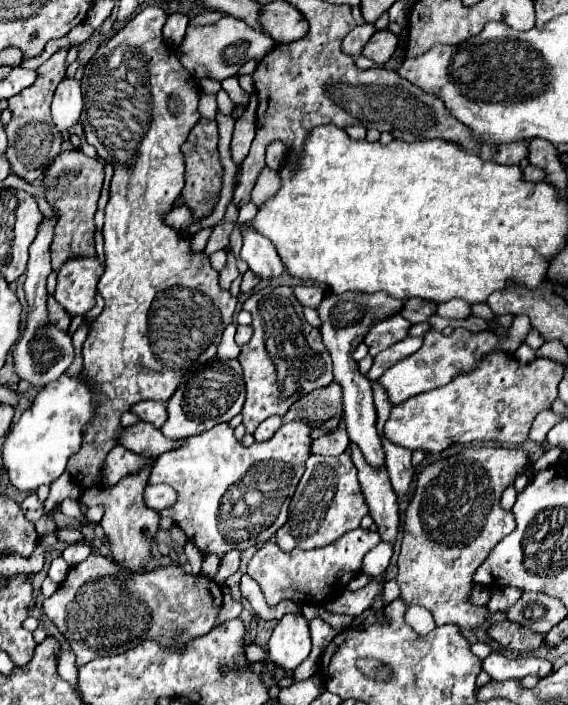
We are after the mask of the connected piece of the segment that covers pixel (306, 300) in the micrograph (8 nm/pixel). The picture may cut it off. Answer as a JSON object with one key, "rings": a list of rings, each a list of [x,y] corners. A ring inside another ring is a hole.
{"rings":[[[297,286],[297,288],[293,288],[293,292],[295,292],[297,300],[309,308],[317,308],[323,300],[323,290],[317,286]]]}

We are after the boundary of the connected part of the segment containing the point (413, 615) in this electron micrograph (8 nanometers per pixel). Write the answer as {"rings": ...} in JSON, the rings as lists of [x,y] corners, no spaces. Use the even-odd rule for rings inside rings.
{"rings":[[[411,606],[407,610],[407,616],[405,616],[407,624],[417,632],[417,634],[429,634],[433,628],[435,628],[435,622],[431,618],[431,612],[427,608],[421,608],[421,606]]]}

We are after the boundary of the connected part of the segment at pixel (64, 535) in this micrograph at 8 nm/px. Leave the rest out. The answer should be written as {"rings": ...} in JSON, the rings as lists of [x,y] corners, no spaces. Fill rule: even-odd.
{"rings":[[[57,529],[56,534],[59,540],[65,541],[68,544],[73,544],[84,539],[83,533],[79,530]]]}

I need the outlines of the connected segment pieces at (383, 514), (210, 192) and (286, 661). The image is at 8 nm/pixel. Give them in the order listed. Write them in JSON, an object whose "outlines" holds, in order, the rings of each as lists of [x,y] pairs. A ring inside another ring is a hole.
{"outlines":[[[[351,444],[351,452],[353,452],[351,454],[353,464],[359,470],[359,484],[369,504],[369,510],[371,510],[369,514],[377,526],[377,532],[383,542],[389,542],[393,546],[401,522],[399,522],[397,498],[395,498],[395,492],[391,490],[387,472],[379,470],[379,474],[375,474],[375,470],[367,466],[363,454],[359,454],[359,448],[355,448],[355,444]]],[[[201,118],[193,130],[189,132],[189,138],[183,144],[183,156],[185,156],[185,188],[181,192],[183,204],[193,212],[193,220],[199,222],[201,218],[209,216],[213,208],[219,202],[219,192],[223,188],[223,166],[219,162],[219,150],[217,150],[217,122]]],[[[287,614],[279,620],[269,640],[269,660],[293,672],[311,652],[309,622],[303,614]]]]}

